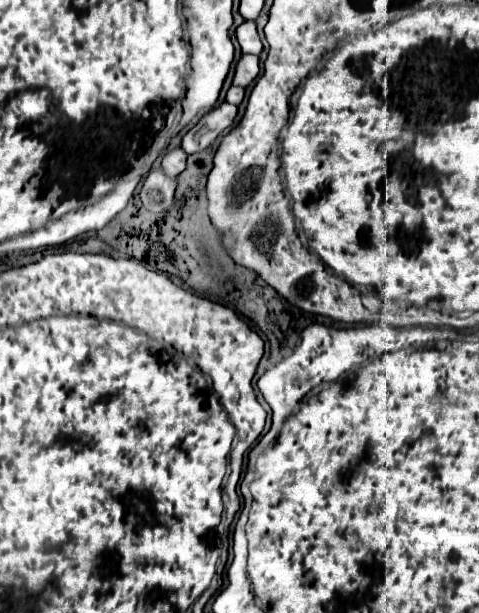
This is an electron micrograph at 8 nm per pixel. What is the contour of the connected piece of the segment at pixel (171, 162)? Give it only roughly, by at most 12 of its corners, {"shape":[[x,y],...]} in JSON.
{"shape":[[178,146],[162,158],[162,170],[176,176],[186,168],[188,154]]}

